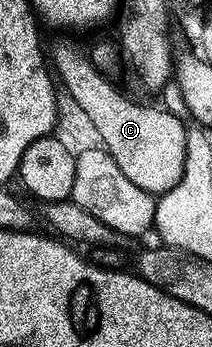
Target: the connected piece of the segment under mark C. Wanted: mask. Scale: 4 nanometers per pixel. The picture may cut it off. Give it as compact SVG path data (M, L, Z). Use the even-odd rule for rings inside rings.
M58 43L54 51L50 53L53 70L61 88L70 97L77 102L81 111L88 114L89 118L95 124L95 128L102 133L104 148L107 149L110 156L116 161L118 167L124 172L127 179L140 189L149 194L159 197L166 191L172 190L178 185L182 177L182 171L185 170L186 159L186 139L188 138L187 124L183 124L183 118L179 114L174 114L167 108L152 107L142 105L128 99L109 79L107 74L97 69L89 56L80 51L76 46L70 43Z

